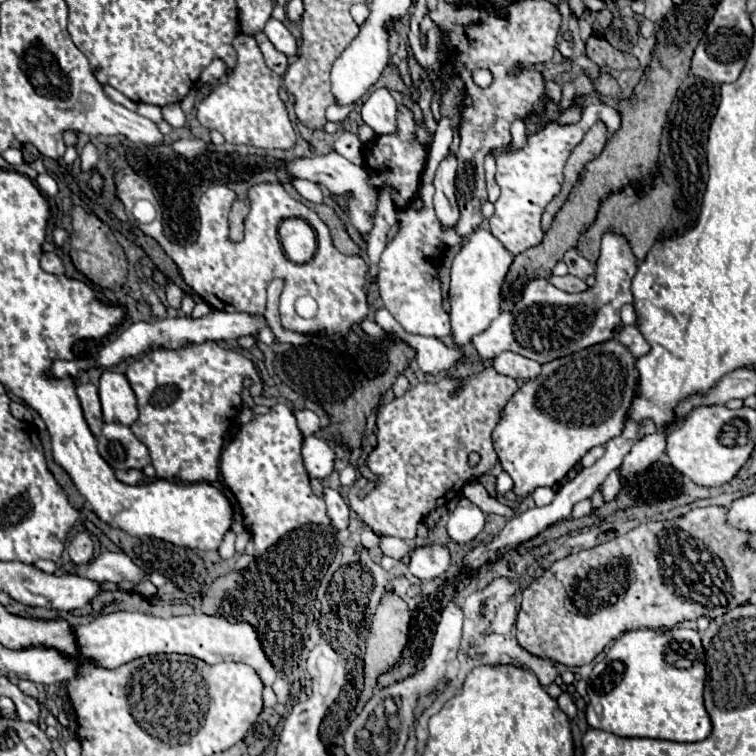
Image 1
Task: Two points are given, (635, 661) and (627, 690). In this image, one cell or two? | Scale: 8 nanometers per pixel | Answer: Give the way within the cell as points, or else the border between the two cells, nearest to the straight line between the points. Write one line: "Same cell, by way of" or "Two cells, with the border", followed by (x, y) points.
Same cell, by way of (635, 676)

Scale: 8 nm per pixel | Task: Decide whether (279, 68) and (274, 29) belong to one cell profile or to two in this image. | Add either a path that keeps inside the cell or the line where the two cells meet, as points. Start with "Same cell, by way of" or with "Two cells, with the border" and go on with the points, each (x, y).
Two cells, with the border (263, 31), (267, 39), (280, 52), (283, 52), (291, 59)

